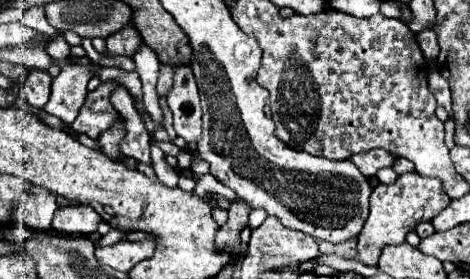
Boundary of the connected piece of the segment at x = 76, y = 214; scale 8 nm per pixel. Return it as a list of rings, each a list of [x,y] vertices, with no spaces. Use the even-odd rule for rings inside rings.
[[[67,205],[59,207],[53,215],[51,229],[57,233],[93,233],[97,231],[97,225],[101,221],[101,215],[91,205]]]

